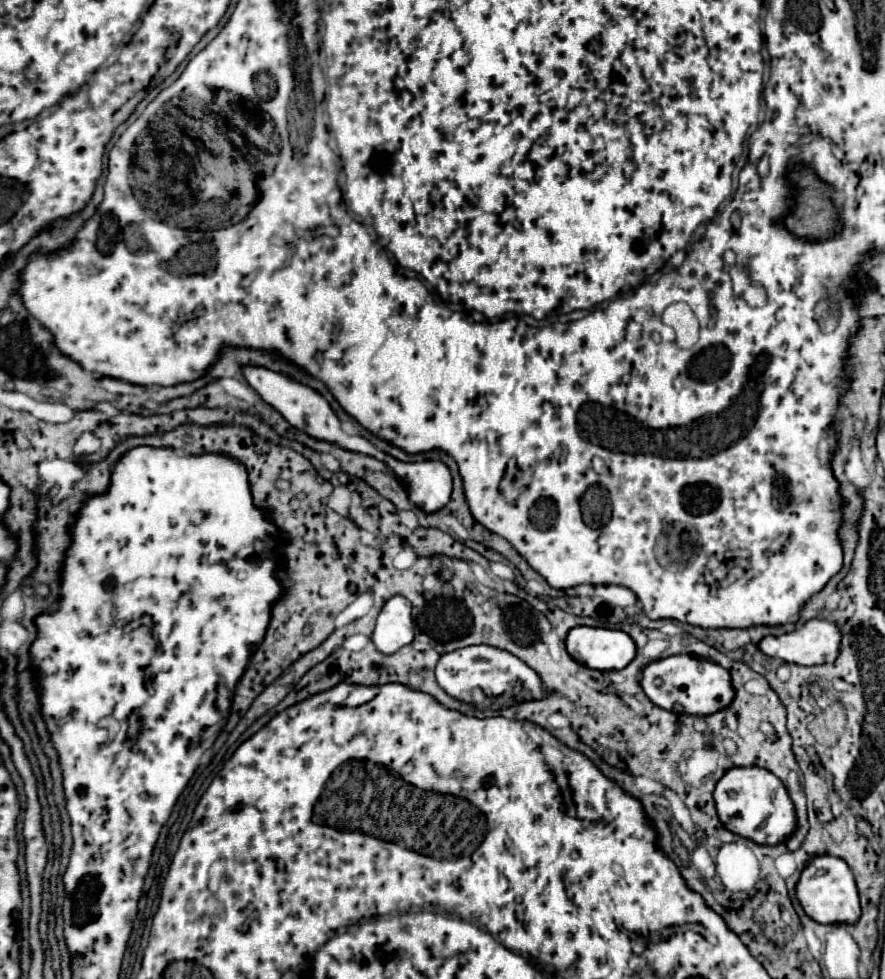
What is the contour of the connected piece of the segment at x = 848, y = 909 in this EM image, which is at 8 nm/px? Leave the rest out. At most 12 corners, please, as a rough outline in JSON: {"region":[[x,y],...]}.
{"region":[[817,856],[797,884],[819,924],[855,924],[861,914],[851,868]]}

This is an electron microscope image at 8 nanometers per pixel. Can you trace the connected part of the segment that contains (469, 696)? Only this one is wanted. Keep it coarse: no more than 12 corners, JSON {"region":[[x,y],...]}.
{"region":[[465,646],[437,662],[437,684],[479,710],[545,696],[511,652]]}

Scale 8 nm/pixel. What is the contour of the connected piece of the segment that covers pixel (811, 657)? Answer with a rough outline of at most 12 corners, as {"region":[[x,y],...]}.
{"region":[[825,618],[767,636],[759,648],[815,666],[839,656],[839,626]]}

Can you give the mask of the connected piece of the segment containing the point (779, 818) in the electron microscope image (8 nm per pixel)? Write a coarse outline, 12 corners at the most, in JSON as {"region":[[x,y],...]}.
{"region":[[731,768],[715,788],[723,826],[777,846],[797,830],[785,784]]}

